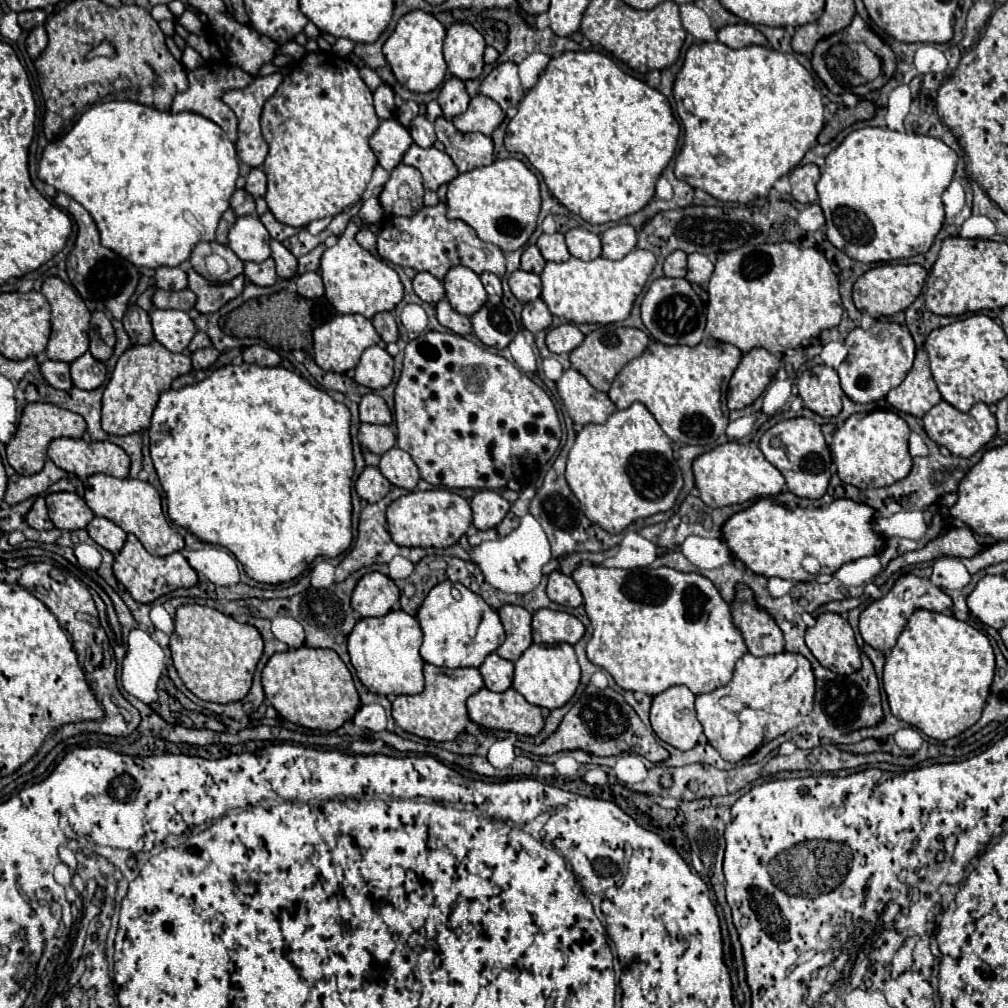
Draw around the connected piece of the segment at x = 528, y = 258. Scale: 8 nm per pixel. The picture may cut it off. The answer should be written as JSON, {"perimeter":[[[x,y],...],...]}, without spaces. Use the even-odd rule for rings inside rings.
{"perimeter":[[[535,245],[527,247],[527,249],[523,251],[523,255],[521,255],[521,269],[523,269],[523,271],[531,271],[531,273],[535,273],[535,275],[541,275],[543,267],[545,267],[545,259],[541,257],[539,249],[537,249]]]}

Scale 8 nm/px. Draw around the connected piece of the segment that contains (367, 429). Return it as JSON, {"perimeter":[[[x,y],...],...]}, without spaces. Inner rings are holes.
{"perimeter":[[[361,423],[357,439],[359,439],[363,449],[367,449],[367,451],[371,451],[375,455],[383,455],[395,445],[395,435],[387,425]]]}

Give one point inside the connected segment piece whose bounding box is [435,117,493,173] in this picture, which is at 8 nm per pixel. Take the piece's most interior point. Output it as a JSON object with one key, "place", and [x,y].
{"place":[468,150]}

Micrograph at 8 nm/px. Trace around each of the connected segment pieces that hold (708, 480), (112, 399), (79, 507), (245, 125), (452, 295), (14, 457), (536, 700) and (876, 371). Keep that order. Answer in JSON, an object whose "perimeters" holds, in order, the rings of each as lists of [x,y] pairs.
{"perimeters":[[[[723,443],[695,459],[693,463],[695,485],[699,489],[699,497],[709,507],[727,507],[735,503],[745,503],[757,497],[779,495],[785,487],[785,479],[777,467],[773,467],[759,449],[743,443]]],[[[157,341],[149,345],[129,347],[119,357],[115,371],[103,393],[103,413],[101,413],[103,431],[113,435],[129,435],[147,429],[151,423],[153,409],[159,401],[159,395],[171,387],[175,377],[185,375],[189,371],[191,371],[191,357],[187,353],[173,353]]],[[[51,493],[45,499],[49,507],[49,517],[57,529],[85,529],[87,523],[95,517],[77,493]]],[[[271,73],[267,77],[255,77],[245,89],[239,91],[227,91],[227,95],[223,95],[223,101],[235,111],[237,119],[239,119],[239,139],[235,143],[237,155],[243,163],[247,163],[249,167],[259,167],[265,157],[267,157],[267,143],[261,137],[261,125],[259,125],[259,117],[263,111],[263,103],[275,93],[275,89],[279,87],[279,83],[283,81],[283,73]]],[[[453,267],[445,275],[445,297],[461,315],[475,315],[487,301],[487,291],[477,273],[467,267]]],[[[29,403],[23,409],[19,427],[11,441],[7,443],[7,461],[19,475],[35,475],[45,465],[47,445],[57,437],[81,437],[87,429],[87,423],[81,415],[61,409],[53,403]]],[[[533,643],[515,663],[513,689],[517,689],[533,705],[539,705],[545,709],[563,707],[573,697],[577,685],[579,685],[579,663],[573,647],[567,643],[561,643],[561,645]]],[[[875,321],[873,327],[867,331],[855,327],[847,335],[845,345],[849,349],[849,355],[837,367],[837,373],[843,393],[855,403],[873,403],[877,399],[883,399],[893,387],[897,387],[905,379],[915,357],[915,343],[911,333],[907,331],[907,327],[891,321]]]]}

